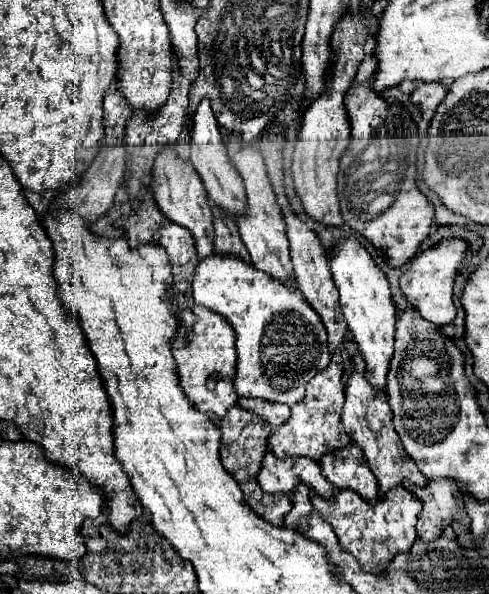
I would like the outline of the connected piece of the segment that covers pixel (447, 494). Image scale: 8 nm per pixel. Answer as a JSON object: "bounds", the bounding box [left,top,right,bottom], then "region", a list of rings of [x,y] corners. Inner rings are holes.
{"bounds":[402,478,470,540],"region":[[[452,478],[428,480],[426,486],[416,486],[404,480],[402,486],[416,494],[424,504],[416,524],[418,536],[422,540],[436,540],[454,520],[462,526],[470,524],[468,514],[464,512],[464,494]]]}

